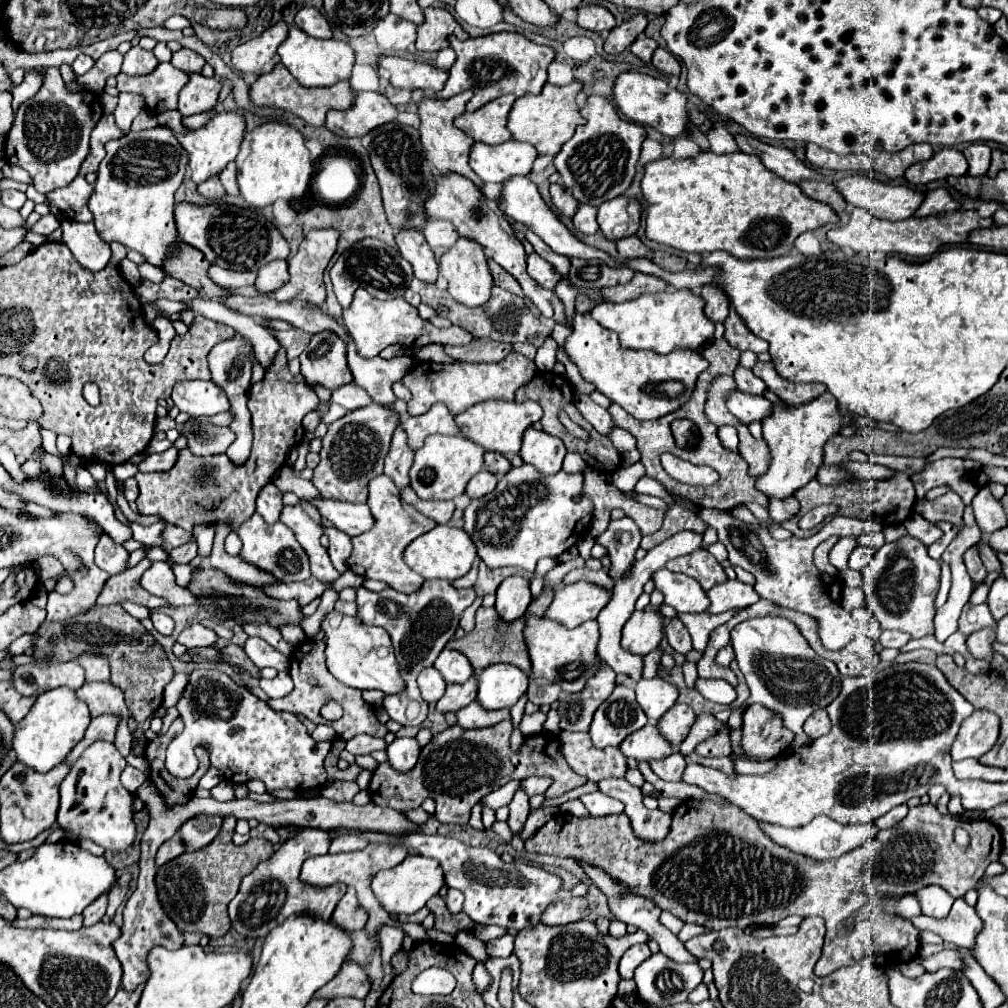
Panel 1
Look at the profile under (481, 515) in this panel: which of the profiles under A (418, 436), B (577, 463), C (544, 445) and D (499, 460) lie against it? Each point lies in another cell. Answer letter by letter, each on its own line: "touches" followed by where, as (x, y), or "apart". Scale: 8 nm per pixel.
A: apart
B: touches (571, 472)
C: touches (540, 470)
D: touches (505, 473)

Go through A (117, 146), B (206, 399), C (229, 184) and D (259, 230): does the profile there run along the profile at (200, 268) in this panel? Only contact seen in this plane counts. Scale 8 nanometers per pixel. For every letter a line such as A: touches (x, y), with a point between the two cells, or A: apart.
A: touches (172, 257)
B: apart
C: apart
D: touches (197, 250)

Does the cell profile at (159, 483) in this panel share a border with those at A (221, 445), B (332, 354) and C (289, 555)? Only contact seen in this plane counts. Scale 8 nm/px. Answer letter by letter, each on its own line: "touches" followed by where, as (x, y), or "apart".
A: touches (203, 456)
B: touches (304, 382)
C: touches (244, 520)

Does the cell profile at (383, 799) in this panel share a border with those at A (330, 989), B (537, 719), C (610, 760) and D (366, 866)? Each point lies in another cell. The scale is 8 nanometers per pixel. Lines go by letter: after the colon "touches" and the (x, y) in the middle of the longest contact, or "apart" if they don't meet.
A: apart
B: touches (534, 734)
C: touches (567, 761)
D: apart

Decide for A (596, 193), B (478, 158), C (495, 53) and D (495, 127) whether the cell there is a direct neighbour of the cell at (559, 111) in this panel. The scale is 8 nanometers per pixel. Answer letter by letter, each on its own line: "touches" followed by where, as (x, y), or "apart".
A: touches (573, 133)
B: touches (528, 143)
C: touches (533, 93)
D: touches (508, 118)

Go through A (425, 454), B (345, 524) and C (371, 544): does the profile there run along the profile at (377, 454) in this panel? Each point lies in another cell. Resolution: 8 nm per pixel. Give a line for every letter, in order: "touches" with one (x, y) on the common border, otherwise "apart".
A: apart
B: touches (342, 500)
C: touches (368, 484)

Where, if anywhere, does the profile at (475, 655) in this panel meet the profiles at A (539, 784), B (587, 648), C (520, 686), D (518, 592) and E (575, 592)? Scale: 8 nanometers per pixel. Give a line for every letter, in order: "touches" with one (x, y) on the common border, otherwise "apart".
A: apart
B: touches (524, 639)
C: touches (504, 663)
D: touches (517, 617)
E: touches (550, 604)

